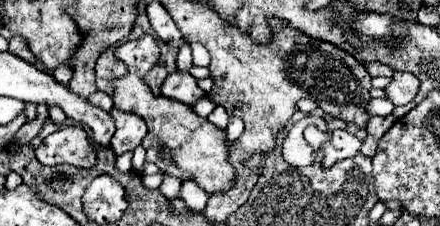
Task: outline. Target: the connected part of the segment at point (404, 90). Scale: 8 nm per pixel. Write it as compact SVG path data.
M394 72L392 82L386 86L386 98L394 104L394 106L402 106L414 100L416 92L418 92L418 78L414 78L414 74L410 72Z

